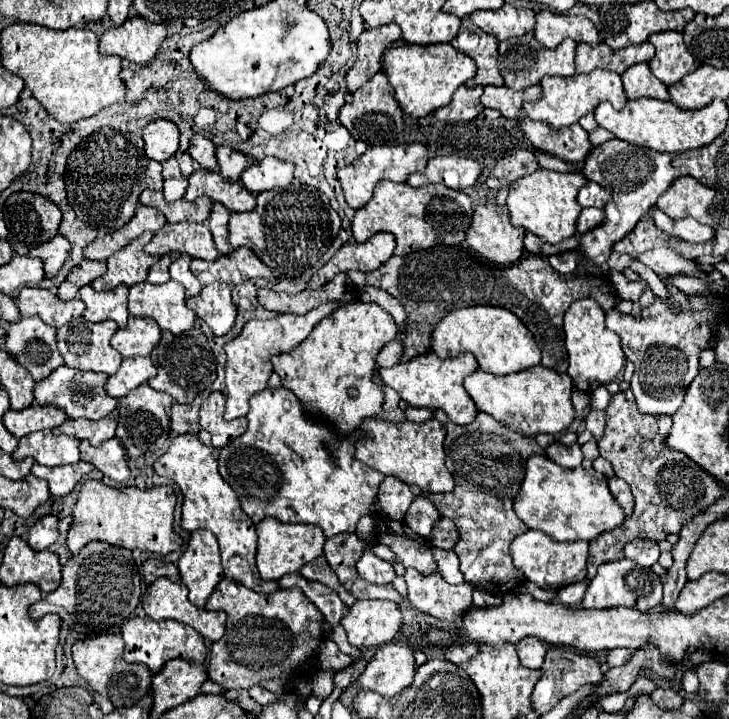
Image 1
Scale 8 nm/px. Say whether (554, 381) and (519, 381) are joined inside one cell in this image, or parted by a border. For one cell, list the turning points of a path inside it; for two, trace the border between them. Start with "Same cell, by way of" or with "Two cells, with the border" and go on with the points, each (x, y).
Same cell, by way of (536, 375)

